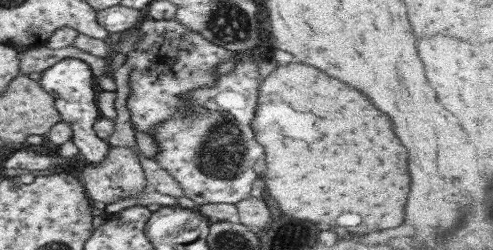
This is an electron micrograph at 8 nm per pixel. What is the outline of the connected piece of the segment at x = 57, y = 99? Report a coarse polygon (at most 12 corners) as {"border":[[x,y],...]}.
{"border":[[63,58],[37,81],[53,95],[69,139],[88,163],[111,147],[93,124],[100,114],[88,64]]}

